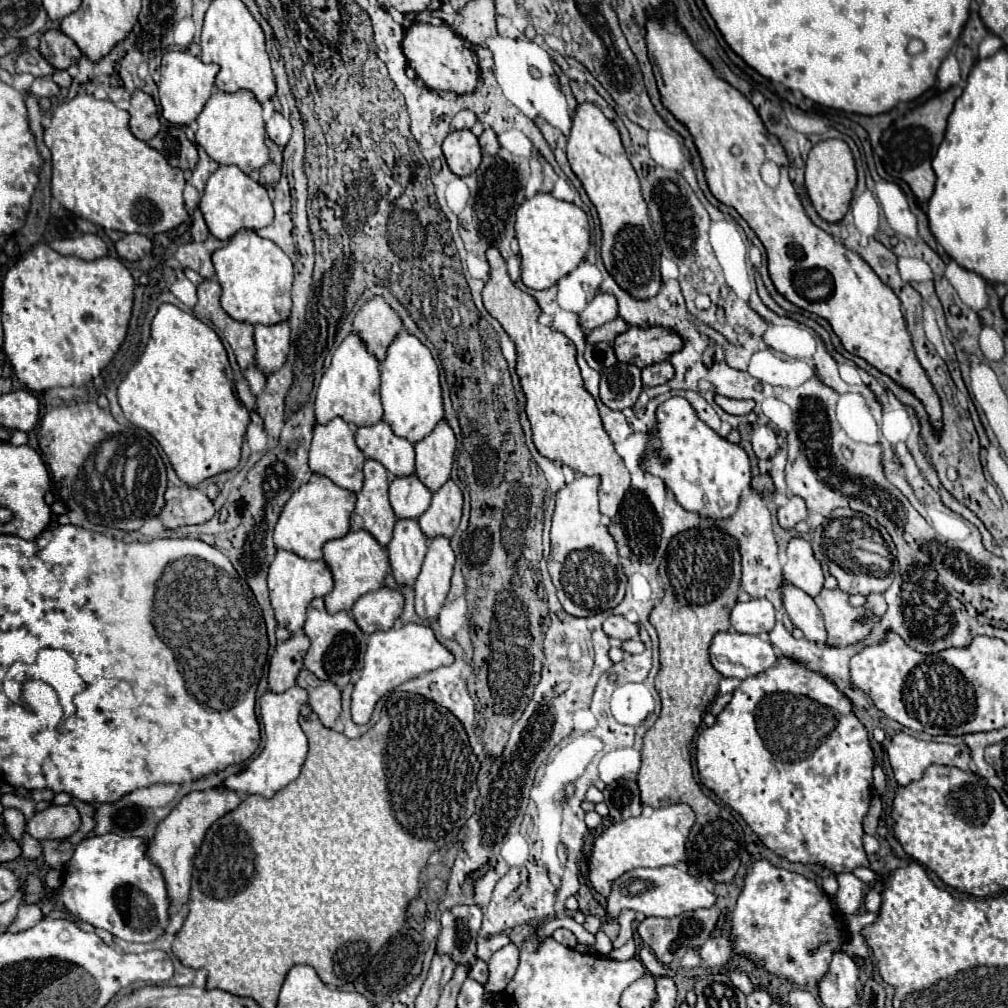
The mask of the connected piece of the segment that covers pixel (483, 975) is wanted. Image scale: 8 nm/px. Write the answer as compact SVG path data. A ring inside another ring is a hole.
M477 960L473 970L469 970L468 976L477 980L480 984L484 985L488 979L488 966L483 960Z

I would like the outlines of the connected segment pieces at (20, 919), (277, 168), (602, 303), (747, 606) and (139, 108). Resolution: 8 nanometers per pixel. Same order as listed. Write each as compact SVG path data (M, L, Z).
M19 904L19 912L15 916L15 920L11 922L11 926L7 928L7 932L23 932L33 928L35 924L39 924L43 920L43 912L37 904Z
M269 142L267 146L271 152L271 160L259 170L259 182L265 188L275 188L281 178L281 150L273 142Z
M599 292L587 304L587 308L579 314L579 324L581 324L583 330L589 332L593 328L599 328L599 326L611 322L613 318L617 318L617 302L615 302L615 296Z
M769 600L737 602L731 610L731 626L741 634L767 634L775 624L775 608Z
M135 90L131 96L131 108L129 108L131 120L129 128L133 136L139 140L151 140L159 132L159 118L157 118L157 106L149 94L143 90Z

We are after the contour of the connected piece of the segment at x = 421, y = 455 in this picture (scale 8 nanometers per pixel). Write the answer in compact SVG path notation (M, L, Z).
M443 420L435 430L415 444L415 476L431 490L437 492L451 474L455 454L455 434Z

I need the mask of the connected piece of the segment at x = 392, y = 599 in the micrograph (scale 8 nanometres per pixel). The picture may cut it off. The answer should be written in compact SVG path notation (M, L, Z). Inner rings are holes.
M379 588L361 596L349 610L363 634L389 630L403 610L403 596L399 590Z

